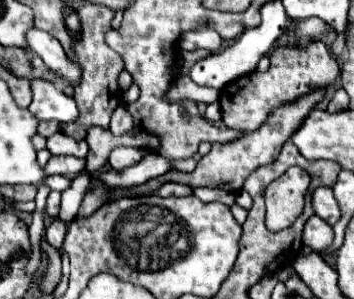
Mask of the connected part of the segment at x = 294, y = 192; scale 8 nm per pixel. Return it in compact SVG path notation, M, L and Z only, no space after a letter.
M288 170L282 178L276 178L266 190L266 228L270 232L290 226L304 208L304 194L310 186L308 176L298 176Z

